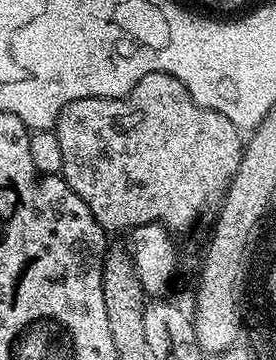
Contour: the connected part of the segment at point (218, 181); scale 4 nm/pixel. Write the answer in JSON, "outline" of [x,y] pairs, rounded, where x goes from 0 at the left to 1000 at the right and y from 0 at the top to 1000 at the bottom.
{"outline":[[[547,200],[533,211],[518,211],[518,222],[504,222],[504,233],[489,233],[478,256],[453,264],[449,272],[304,272],[243,289],[228,300],[228,311],[214,311],[199,364],[217,419],[228,422],[217,492],[236,497],[239,517],[254,517],[286,542],[301,567],[315,567],[315,578],[330,578],[330,600],[344,600],[351,619],[384,644],[409,644],[409,639],[467,644],[486,628],[529,628],[551,617],[594,628],[616,644],[692,636],[710,622],[714,603],[754,578],[757,561],[786,567],[812,553],[815,528],[837,511],[873,453],[880,414],[877,364],[862,361],[851,344],[837,344],[837,333],[822,333],[822,322],[808,322],[764,300],[736,300],[721,289],[707,289],[707,278],[692,278],[692,256],[678,256],[678,244],[663,244],[663,233],[649,233],[649,222],[634,222],[634,211],[591,200]]]}

